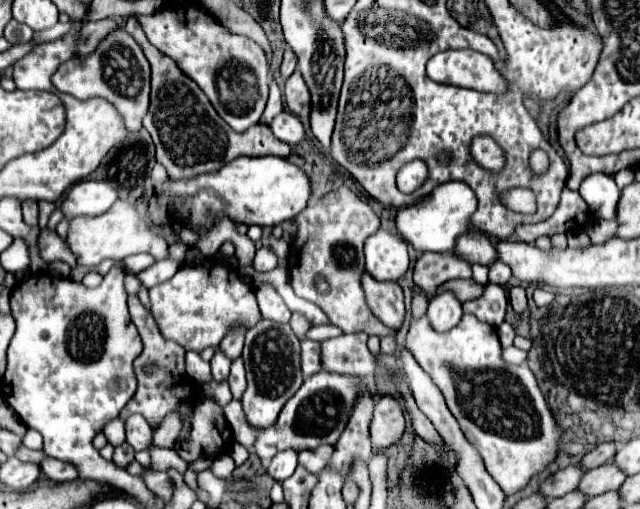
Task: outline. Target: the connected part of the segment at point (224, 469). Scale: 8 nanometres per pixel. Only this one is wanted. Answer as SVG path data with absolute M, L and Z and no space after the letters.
M224 454L214 459L210 469L217 477L229 479L235 469L235 463L228 454Z

